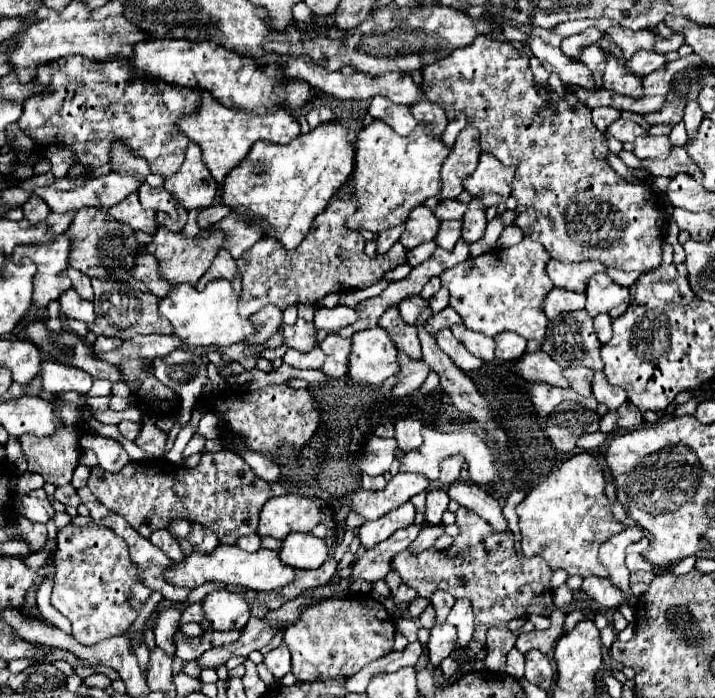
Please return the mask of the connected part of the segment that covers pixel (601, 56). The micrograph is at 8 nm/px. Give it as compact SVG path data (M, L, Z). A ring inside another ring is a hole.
M591 45L591 47L583 47L581 49L581 57L579 57L593 73L597 71L603 71L605 69L605 53L597 47L597 45Z

